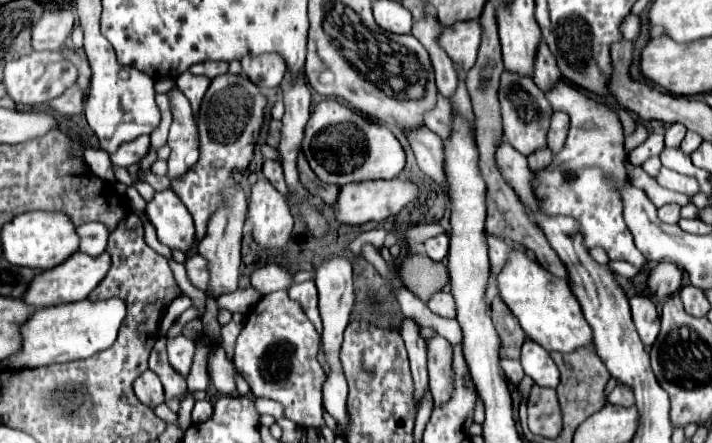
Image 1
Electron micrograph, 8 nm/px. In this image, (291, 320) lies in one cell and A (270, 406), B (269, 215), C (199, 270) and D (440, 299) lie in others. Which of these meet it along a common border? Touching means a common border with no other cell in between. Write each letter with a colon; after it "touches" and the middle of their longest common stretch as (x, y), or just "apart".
A: touches (274, 400)
B: apart
C: apart
D: apart

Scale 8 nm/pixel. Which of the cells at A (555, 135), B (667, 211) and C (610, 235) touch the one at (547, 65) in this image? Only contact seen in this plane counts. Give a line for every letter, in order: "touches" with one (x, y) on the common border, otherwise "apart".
A: apart
B: apart
C: touches (554, 85)

